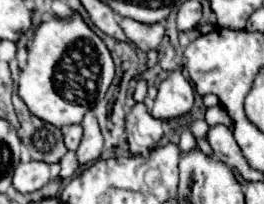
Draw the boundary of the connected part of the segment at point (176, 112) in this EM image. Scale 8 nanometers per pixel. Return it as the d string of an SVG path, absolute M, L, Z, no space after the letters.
M178 68L170 72L170 76L158 86L158 96L154 100L152 116L160 120L178 118L190 112L194 104L194 90L190 80L184 76L184 70Z

